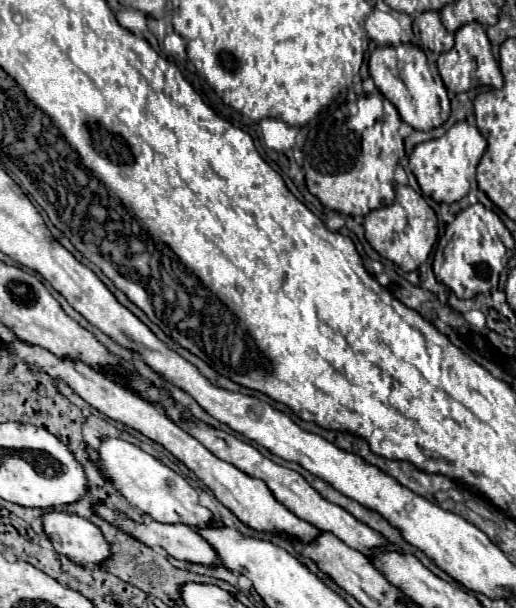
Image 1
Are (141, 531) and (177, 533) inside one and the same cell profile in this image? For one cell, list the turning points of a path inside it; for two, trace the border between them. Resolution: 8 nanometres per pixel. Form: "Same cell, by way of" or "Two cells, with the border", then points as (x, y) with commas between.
Same cell, by way of (159, 530)

